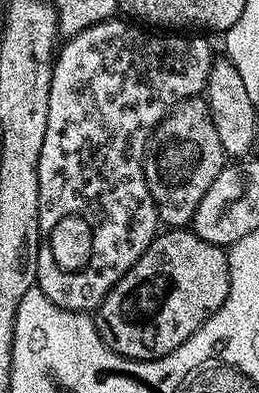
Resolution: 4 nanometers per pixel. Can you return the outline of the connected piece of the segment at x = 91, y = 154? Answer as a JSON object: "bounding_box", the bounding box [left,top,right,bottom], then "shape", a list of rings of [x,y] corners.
{"bounding_box":[35,16,217,312],"shape":[[[116,16],[70,35],[64,41],[67,43],[58,47],[51,68],[45,144],[41,144],[41,160],[37,168],[39,214],[85,214],[85,218],[95,224],[95,254],[91,268],[83,272],[79,276],[79,284],[75,284],[75,280],[69,280],[67,272],[47,268],[53,262],[49,252],[42,252],[41,264],[45,268],[41,268],[41,274],[37,274],[35,281],[53,282],[37,284],[39,290],[45,292],[49,300],[53,300],[53,304],[80,312],[98,310],[111,287],[117,284],[117,280],[121,280],[123,273],[133,264],[137,264],[145,248],[149,248],[155,239],[161,223],[145,180],[143,156],[147,152],[151,131],[159,125],[168,110],[186,98],[200,97],[206,91],[211,65],[217,54],[216,51],[211,51],[210,44],[203,38],[206,37],[199,32],[160,32]]]}

